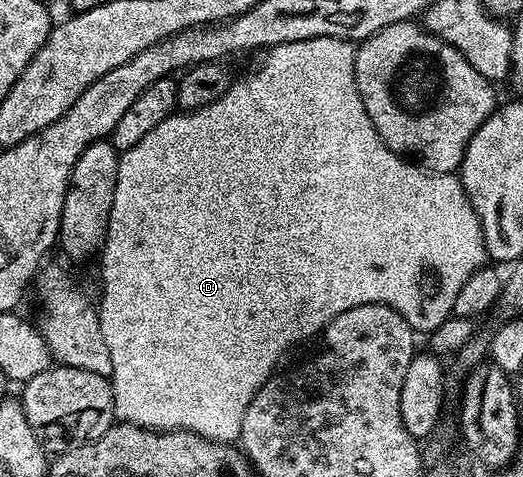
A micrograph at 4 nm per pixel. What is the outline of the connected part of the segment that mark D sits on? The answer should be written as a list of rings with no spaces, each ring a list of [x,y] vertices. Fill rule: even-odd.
[[[310,38],[300,42],[286,42],[280,46],[272,46],[262,55],[263,63],[256,68],[252,74],[247,74],[244,78],[236,77],[232,81],[231,87],[213,104],[203,107],[202,110],[190,112],[176,112],[170,118],[166,118],[141,144],[133,148],[122,151],[117,168],[117,188],[113,192],[113,208],[109,212],[109,224],[107,225],[107,235],[103,237],[101,247],[101,259],[103,263],[99,266],[99,274],[103,277],[103,295],[97,298],[97,309],[99,311],[99,323],[101,324],[101,336],[105,336],[105,348],[109,348],[109,356],[113,360],[113,372],[111,373],[111,391],[115,401],[115,416],[120,423],[133,426],[144,426],[146,430],[156,432],[166,432],[168,430],[188,430],[194,434],[200,434],[203,438],[208,438],[210,442],[221,442],[231,444],[238,439],[241,432],[241,420],[245,420],[245,408],[253,400],[253,396],[260,390],[268,378],[276,373],[275,365],[279,362],[279,357],[286,352],[290,346],[295,346],[298,342],[303,342],[306,338],[322,335],[323,329],[341,312],[349,312],[349,308],[357,308],[361,304],[385,304],[389,308],[396,310],[401,317],[409,323],[411,329],[416,332],[430,332],[436,330],[445,320],[452,317],[453,300],[457,300],[457,292],[461,292],[461,284],[473,276],[479,267],[488,261],[485,240],[483,239],[483,229],[479,223],[477,212],[471,206],[471,201],[467,198],[467,193],[463,187],[463,182],[458,173],[454,174],[433,174],[422,166],[400,156],[387,147],[385,140],[373,128],[373,120],[369,120],[369,112],[365,112],[365,104],[359,95],[359,89],[355,83],[355,51],[356,47],[345,38]],[[432,270],[435,273],[435,291],[430,294],[423,287],[423,273]]]

